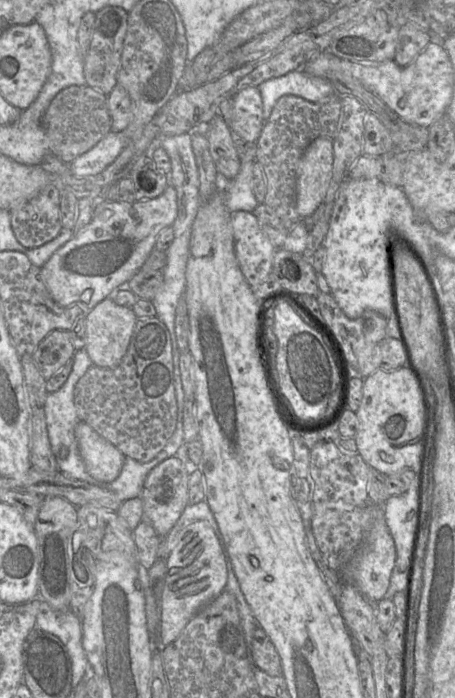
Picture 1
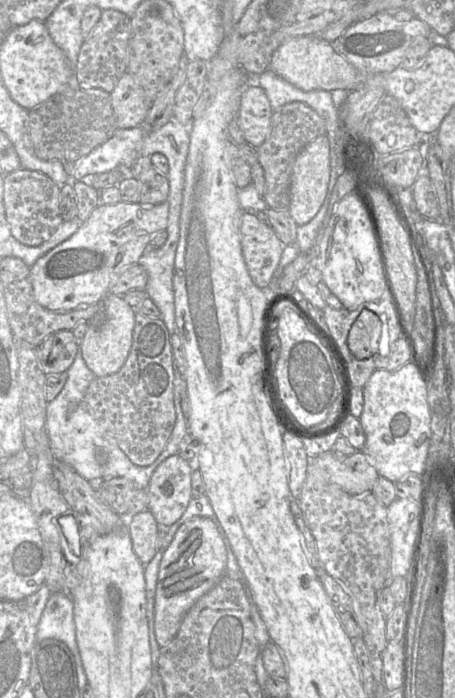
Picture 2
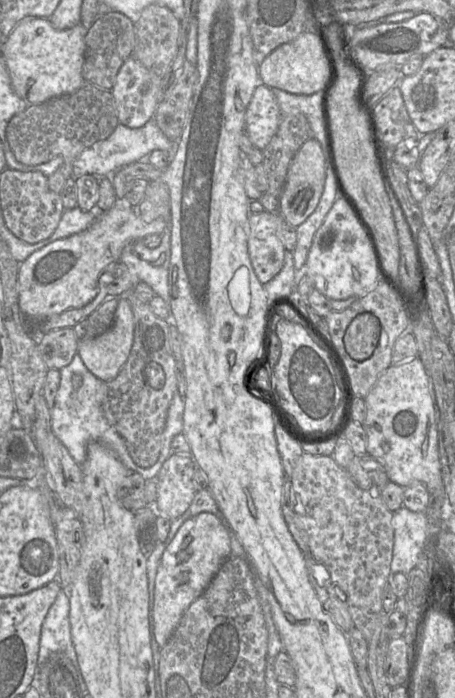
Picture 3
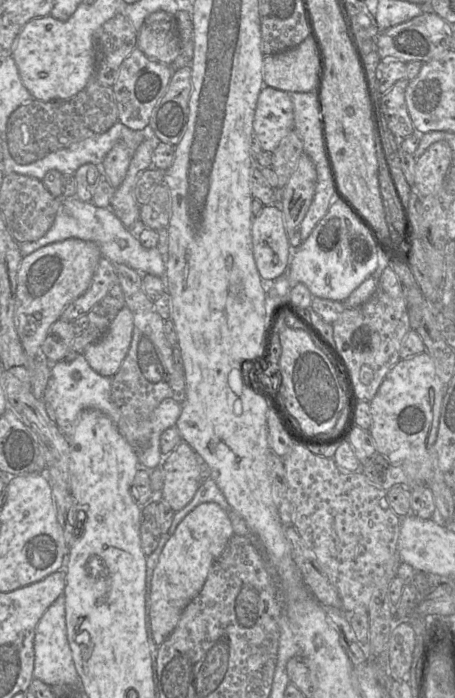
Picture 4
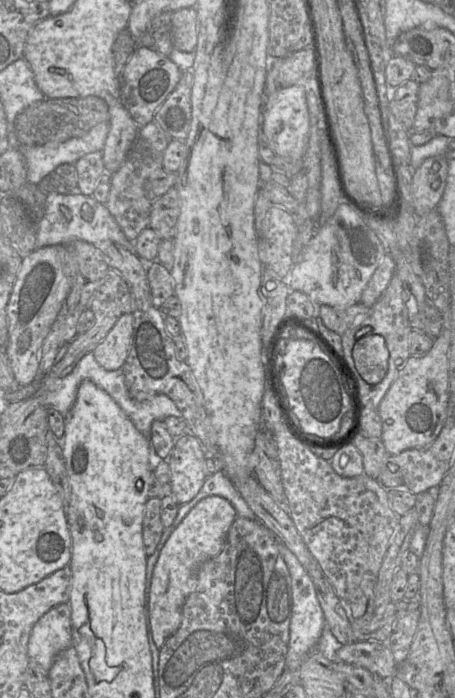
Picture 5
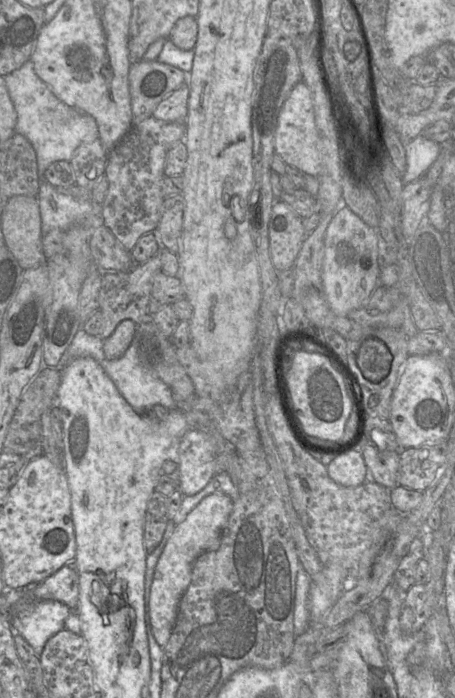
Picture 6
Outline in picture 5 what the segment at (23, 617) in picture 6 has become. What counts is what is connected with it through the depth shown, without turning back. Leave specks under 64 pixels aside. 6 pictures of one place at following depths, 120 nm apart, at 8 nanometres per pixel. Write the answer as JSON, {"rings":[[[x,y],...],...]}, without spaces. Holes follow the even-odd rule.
{"rings":[[[68,603],[59,604],[34,624],[28,640],[29,660],[35,661],[40,669],[48,674],[59,653],[72,646],[71,609]]]}

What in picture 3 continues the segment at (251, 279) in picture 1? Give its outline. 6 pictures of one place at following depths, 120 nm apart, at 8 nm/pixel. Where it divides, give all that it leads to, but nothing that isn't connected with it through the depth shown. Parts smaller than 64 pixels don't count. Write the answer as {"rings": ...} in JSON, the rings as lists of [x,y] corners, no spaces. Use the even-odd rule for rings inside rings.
{"rings":[[[278,212],[249,215],[248,254],[261,284],[270,281],[282,268],[285,247],[279,233]]]}

